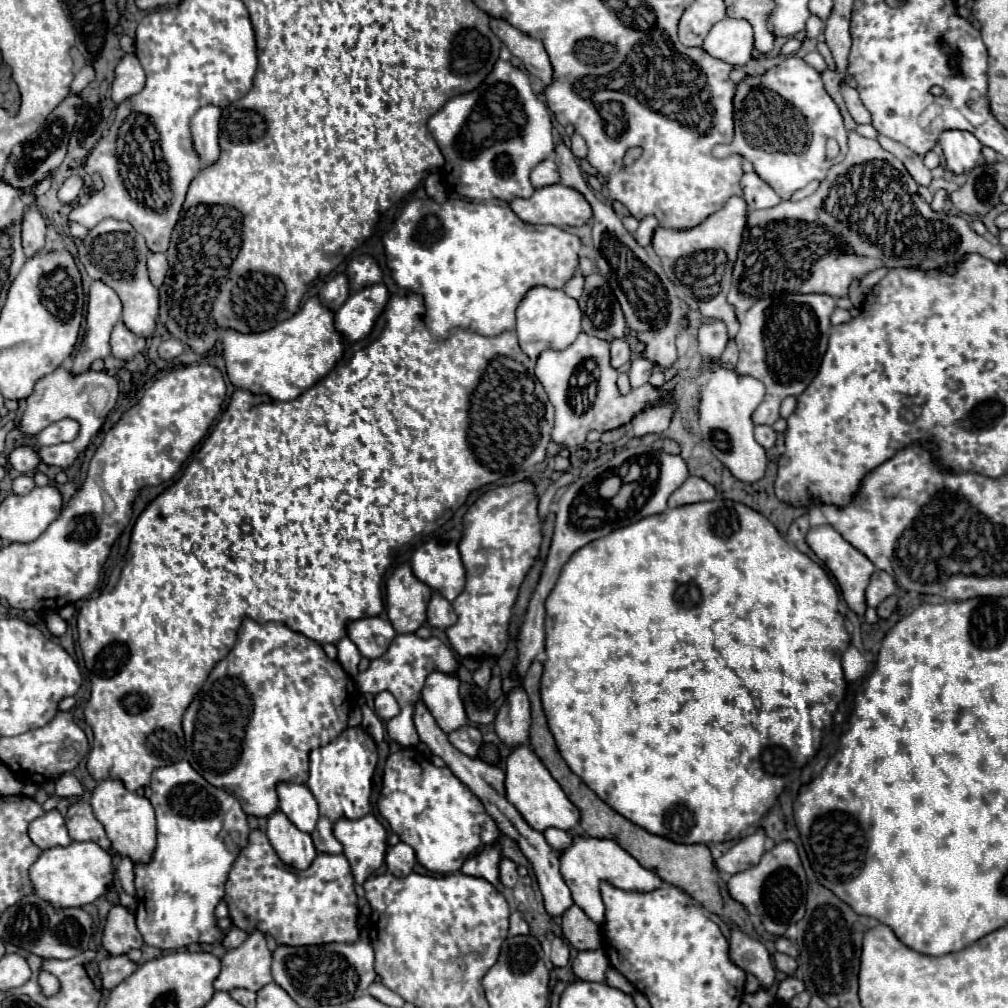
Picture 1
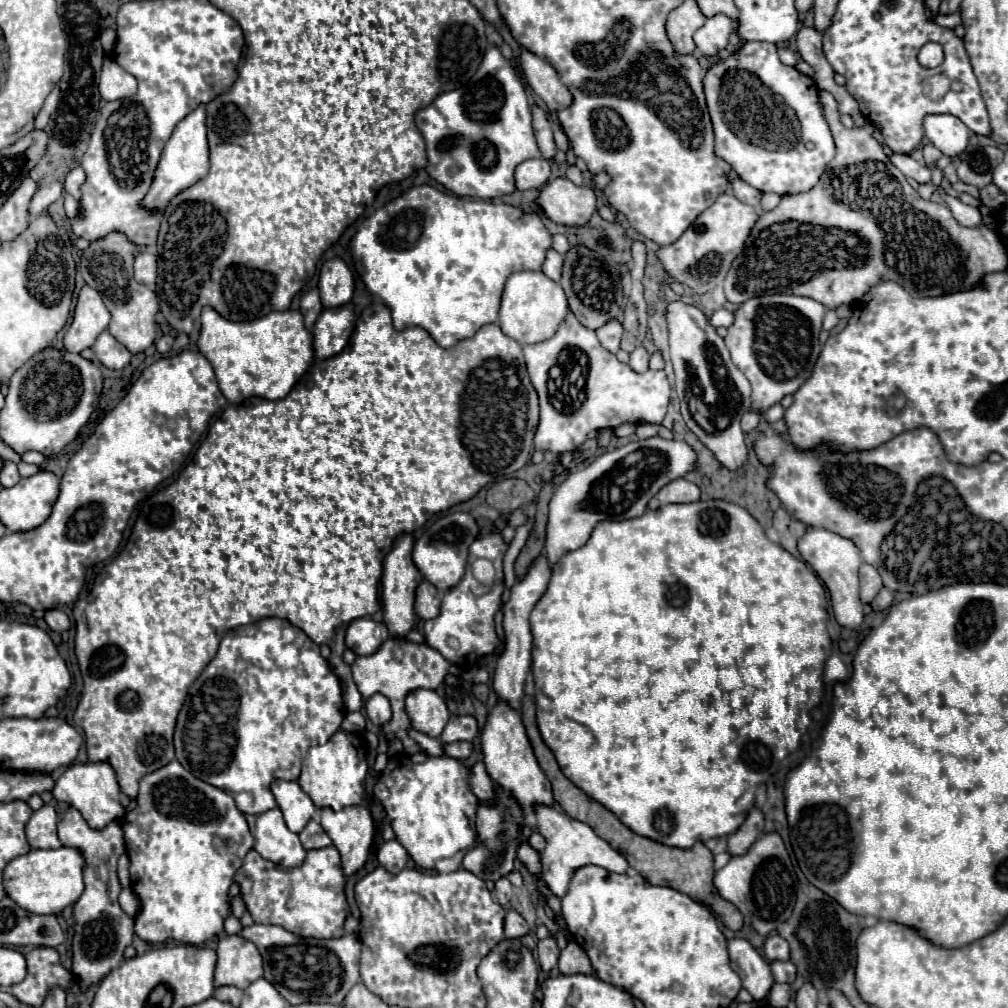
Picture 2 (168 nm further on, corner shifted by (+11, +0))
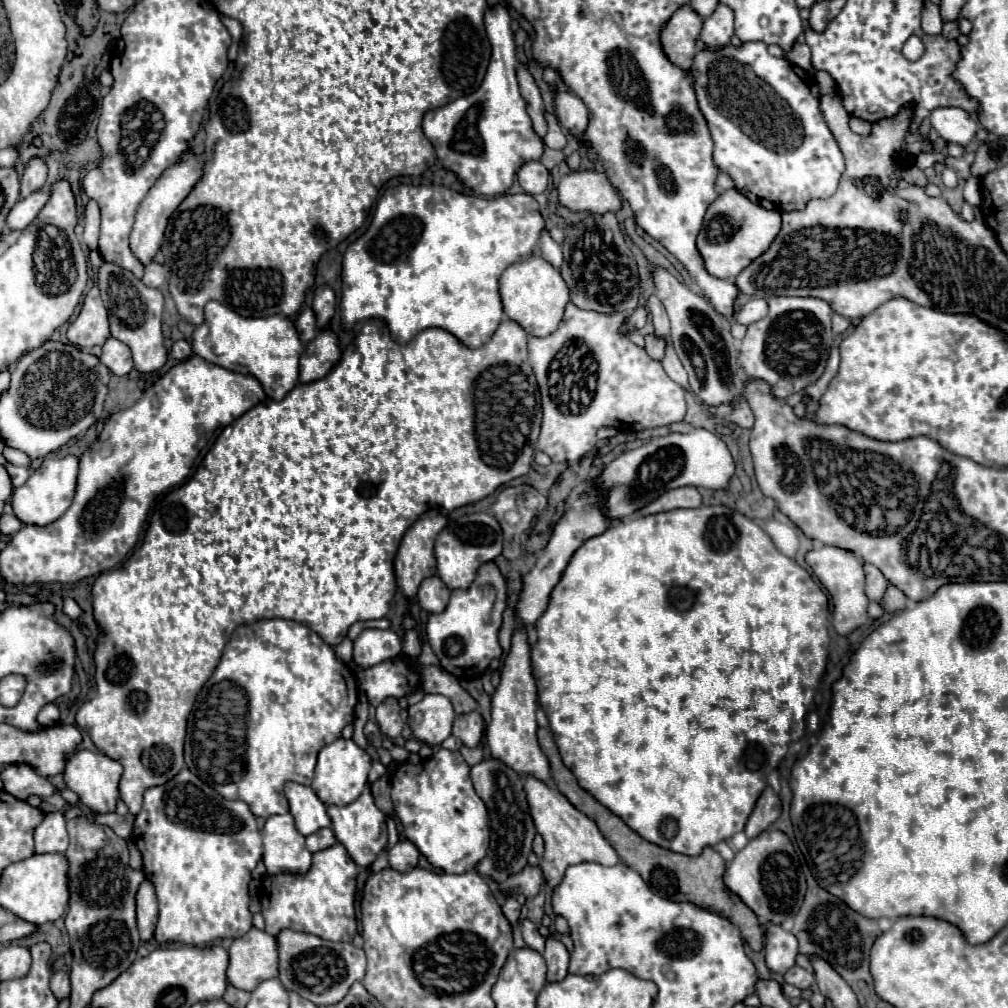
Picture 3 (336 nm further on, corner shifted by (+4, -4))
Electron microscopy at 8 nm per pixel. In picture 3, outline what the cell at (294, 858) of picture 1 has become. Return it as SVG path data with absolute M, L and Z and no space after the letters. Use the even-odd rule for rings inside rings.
M291 814L267 818L263 826L263 846L267 874L305 874L311 868L311 852L305 846L305 836L297 832Z

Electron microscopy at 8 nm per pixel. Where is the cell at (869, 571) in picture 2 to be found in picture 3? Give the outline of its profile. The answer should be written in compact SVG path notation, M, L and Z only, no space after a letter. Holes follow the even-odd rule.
M865 564L865 578L867 578L867 584L865 584L865 594L869 600L873 602L879 602L889 586L889 582L885 580L885 576L881 574L879 568L875 568L873 564Z

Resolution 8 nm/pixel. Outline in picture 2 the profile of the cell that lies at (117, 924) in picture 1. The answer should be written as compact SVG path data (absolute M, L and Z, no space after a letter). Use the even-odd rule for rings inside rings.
M66 808L58 816L58 838L62 846L80 850L84 856L84 892L74 904L74 938L72 938L72 974L80 990L98 984L110 970L124 960L126 946L132 944L132 918L120 908L118 894L120 882L116 876L116 860L126 852L124 834L118 822L108 824L104 830L92 830L76 808Z

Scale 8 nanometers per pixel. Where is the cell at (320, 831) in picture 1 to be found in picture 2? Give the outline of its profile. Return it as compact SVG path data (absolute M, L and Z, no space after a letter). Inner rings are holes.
M310 820L304 830L300 832L300 842L306 850L314 850L314 848L326 848L332 844L332 840L328 838L328 834L324 832L324 828L320 826L320 822Z

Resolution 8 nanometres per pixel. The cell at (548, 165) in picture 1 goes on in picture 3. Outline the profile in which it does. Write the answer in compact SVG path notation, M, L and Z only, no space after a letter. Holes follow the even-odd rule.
M527 162L517 172L517 180L527 194L531 194L531 196L543 194L549 184L549 170L541 162Z

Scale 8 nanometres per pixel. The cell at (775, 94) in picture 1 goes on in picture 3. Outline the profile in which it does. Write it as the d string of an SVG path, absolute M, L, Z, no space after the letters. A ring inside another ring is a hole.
M745 42L741 44L739 48L735 46L725 46L723 50L715 52L715 50L703 50L703 52L697 52L695 56L695 62L691 66L691 72L693 72L693 82L695 82L695 92L697 92L697 98L699 98L699 108L703 110L703 116L707 118L707 126L711 130L711 136L713 136L713 142L715 142L715 148L713 148L713 160L717 164L719 170L727 172L733 180L735 180L735 188L745 194L751 202L767 208L767 210L777 210L777 212L791 212L791 210L801 210L809 200L815 200L815 198L829 198L835 188L837 188L837 182L839 182L839 176L843 172L843 154L827 126L827 122L823 120L823 114L819 110L819 88L817 88L817 82L815 78L805 72L803 68L791 64L787 58L775 58L769 54L767 46L763 42Z

